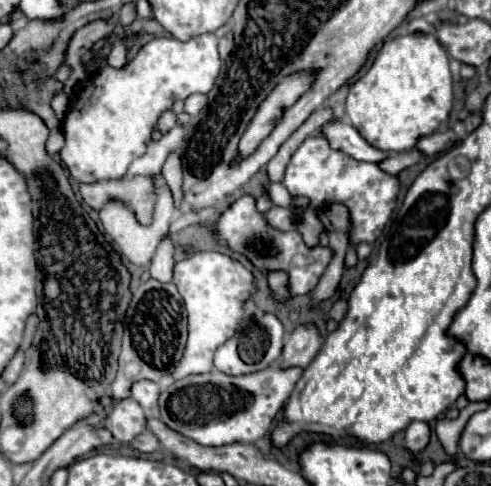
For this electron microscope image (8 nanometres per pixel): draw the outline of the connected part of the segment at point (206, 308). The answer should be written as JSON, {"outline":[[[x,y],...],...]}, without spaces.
{"outline":[[[199,251],[193,257],[175,263],[173,283],[185,301],[189,321],[187,345],[173,371],[173,379],[183,379],[193,373],[209,373],[213,371],[215,349],[235,335],[235,327],[243,319],[243,301],[255,291],[253,273],[227,255],[217,251]]]}

